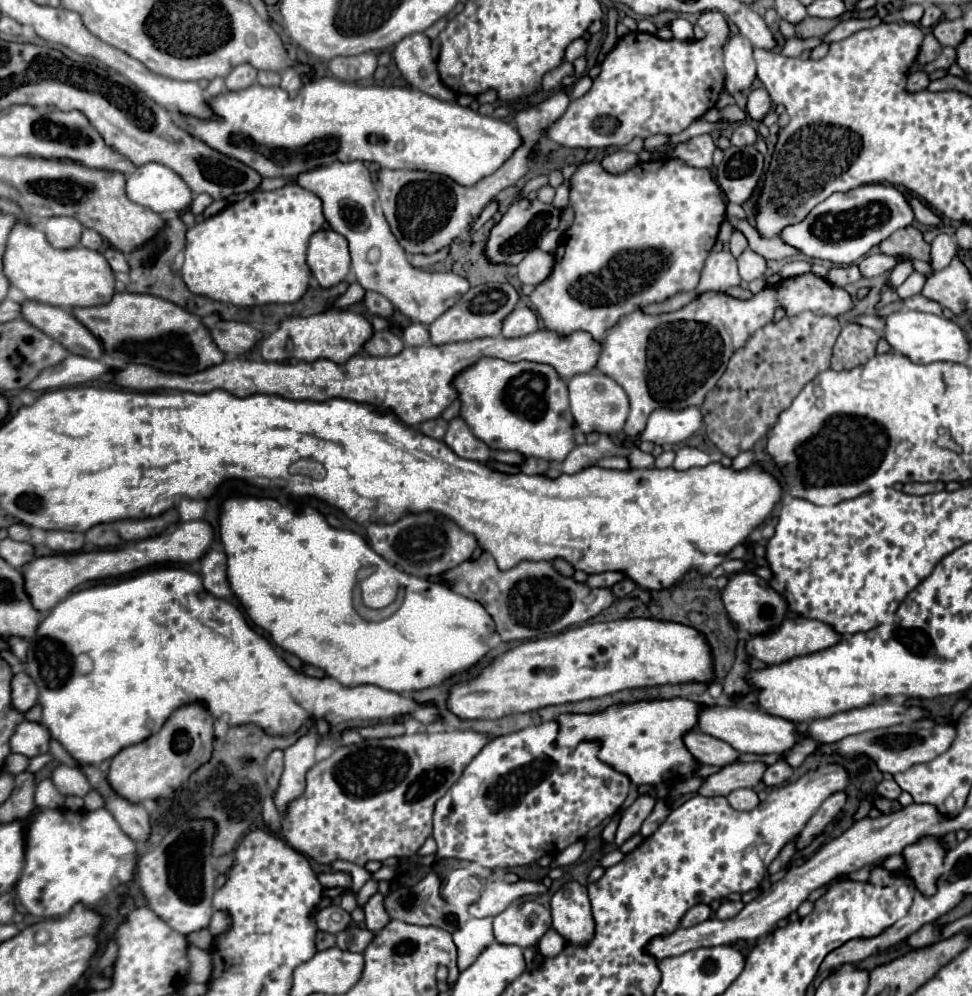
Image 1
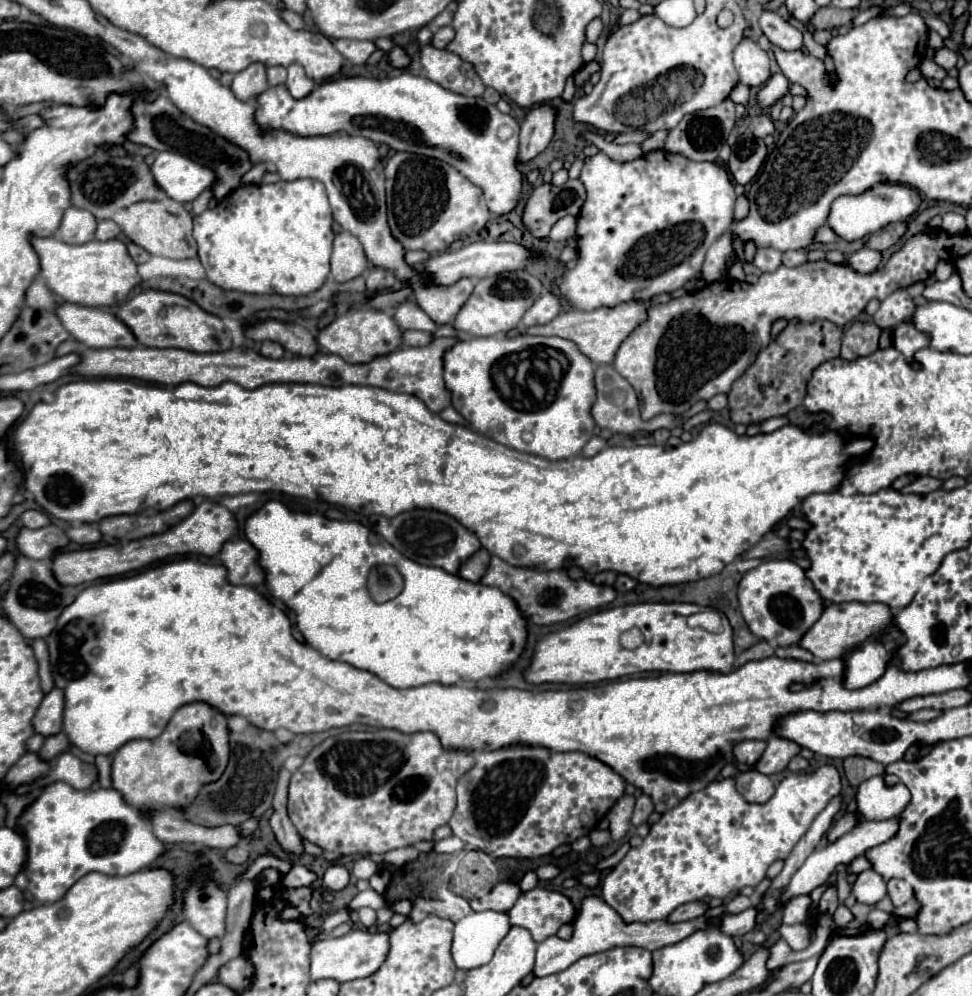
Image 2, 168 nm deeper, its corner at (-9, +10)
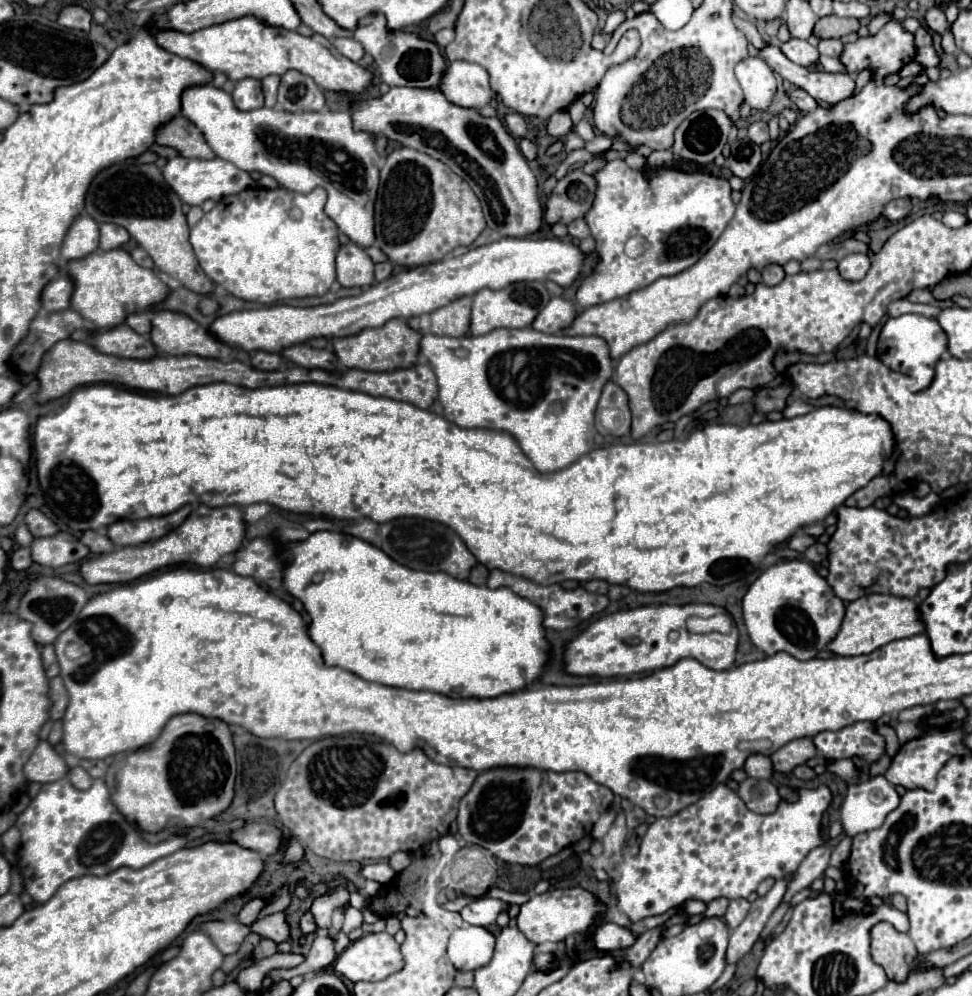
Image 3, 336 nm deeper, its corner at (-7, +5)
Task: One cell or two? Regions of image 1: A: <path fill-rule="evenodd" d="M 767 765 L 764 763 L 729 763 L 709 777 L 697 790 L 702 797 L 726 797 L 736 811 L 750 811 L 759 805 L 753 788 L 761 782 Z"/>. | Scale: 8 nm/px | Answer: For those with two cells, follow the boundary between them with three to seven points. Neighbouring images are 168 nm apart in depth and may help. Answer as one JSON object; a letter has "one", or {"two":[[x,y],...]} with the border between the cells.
{"A":{"two":[[752,788],[736,788],[725,796]]}}

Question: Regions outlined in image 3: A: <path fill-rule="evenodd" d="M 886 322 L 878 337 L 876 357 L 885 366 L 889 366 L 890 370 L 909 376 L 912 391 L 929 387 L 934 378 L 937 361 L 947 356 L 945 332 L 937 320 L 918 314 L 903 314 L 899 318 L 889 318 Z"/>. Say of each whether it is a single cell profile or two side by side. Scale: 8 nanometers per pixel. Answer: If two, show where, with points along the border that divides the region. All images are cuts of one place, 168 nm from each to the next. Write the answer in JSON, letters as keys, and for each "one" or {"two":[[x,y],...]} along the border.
{"A":"one"}

